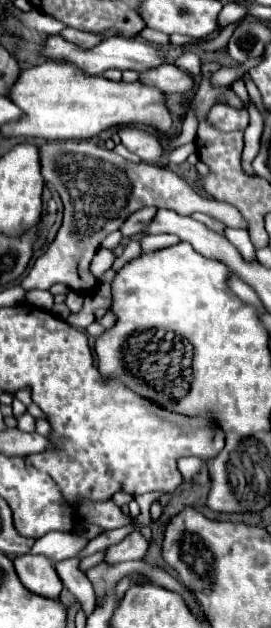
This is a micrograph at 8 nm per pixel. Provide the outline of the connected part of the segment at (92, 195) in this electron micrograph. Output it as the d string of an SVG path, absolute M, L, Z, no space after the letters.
M55 141L55 143L45 143L45 145L39 147L39 157L41 157L39 161L41 161L41 175L43 175L43 179L49 185L53 185L55 191L61 195L61 201L63 201L63 223L61 223L53 243L37 259L37 263L29 271L29 275L23 279L21 287L25 287L27 291L31 291L31 289L49 289L55 283L63 283L71 291L75 291L75 293L79 293L83 297L95 295L97 287L99 287L99 279L89 269L93 255L97 253L97 249L101 247L101 241L109 233L119 231L119 227L125 223L125 219L131 213L135 213L137 209L143 209L143 207L173 209L179 215L191 215L195 211L201 211L201 213L207 213L209 217L215 217L217 221L225 223L227 227L247 229L247 221L243 219L243 215L233 205L217 201L217 199L201 197L191 185L187 185L185 179L181 179L179 175L175 175L169 169L155 167L155 165L149 165L149 163L129 163L123 157L119 157L117 153L107 151L103 147L97 147L93 141Z

